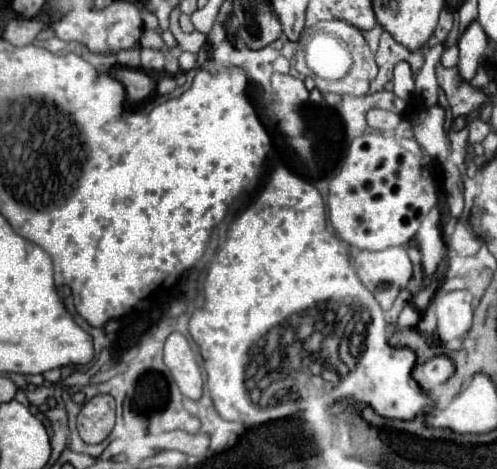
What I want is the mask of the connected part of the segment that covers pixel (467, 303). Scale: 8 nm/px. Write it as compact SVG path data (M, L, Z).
M448 291L434 299L438 317L438 337L442 341L460 339L472 325L472 295L468 291Z

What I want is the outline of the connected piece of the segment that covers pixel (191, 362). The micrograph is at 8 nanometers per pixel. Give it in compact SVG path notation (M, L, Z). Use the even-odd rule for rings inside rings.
M172 333L164 345L164 363L168 365L180 393L188 399L202 397L202 373L196 357L182 333Z

